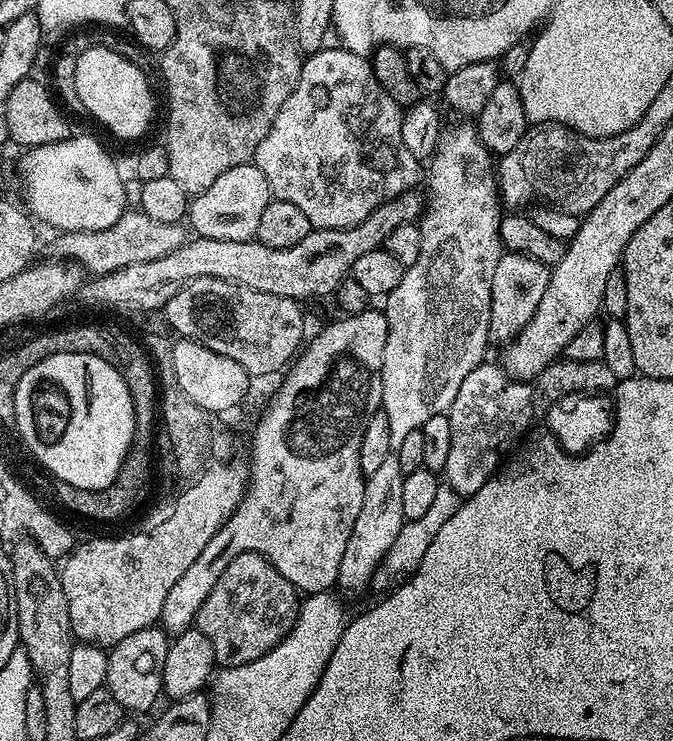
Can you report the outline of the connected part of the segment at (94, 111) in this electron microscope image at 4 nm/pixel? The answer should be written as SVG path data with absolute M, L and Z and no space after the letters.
M94 47L86 50L81 56L76 57L74 70L74 86L78 90L80 108L88 111L100 124L105 124L116 136L124 140L136 140L152 124L152 85L143 76L135 61L125 53L116 53L110 49Z

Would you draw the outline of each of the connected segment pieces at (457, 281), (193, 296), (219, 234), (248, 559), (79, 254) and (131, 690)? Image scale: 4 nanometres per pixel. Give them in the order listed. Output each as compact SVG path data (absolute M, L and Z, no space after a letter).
M456 122L453 128L445 127L440 133L440 140L437 143L436 151L433 153L430 163L426 168L426 180L428 176L428 196L426 207L418 221L420 225L420 233L422 234L422 250L418 254L418 262L407 265L402 274L402 282L398 282L398 286L394 286L394 290L383 301L382 311L386 322L388 323L388 333L386 334L386 350L382 354L382 410L386 414L386 418L390 422L390 454L386 454L386 458L380 463L379 469L375 474L370 474L364 482L364 493L362 494L362 510L358 510L358 518L354 521L354 530L350 530L350 539L346 542L346 551L342 553L342 566L338 570L338 578L336 584L344 587L348 592L360 592L365 587L371 585L372 575L380 569L381 562L386 558L386 554L390 550L390 546L394 546L394 538L398 538L398 534L402 530L405 518L402 514L402 482L404 481L405 472L402 466L398 466L398 450L402 446L402 441L410 434L410 430L425 424L430 418L434 418L434 414L445 414L448 407L454 402L462 381L466 378L466 374L470 374L470 370L474 370L479 364L485 363L486 356L484 351L490 348L488 339L488 331L490 330L490 282L494 282L494 269L497 268L498 262L502 255L502 245L500 243L500 217L502 215L502 201L498 195L498 181L496 179L496 168L494 167L494 157L491 152L486 150L486 146L482 146L482 142L476 133L475 123L472 122Z
M198 278L189 284L183 284L170 298L170 302L162 309L167 325L177 337L202 342L214 354L226 354L226 358L234 358L238 366L248 371L249 377L272 376L276 371L287 369L294 357L301 351L305 343L304 312L301 301L291 300L278 294L262 294L258 290L250 290L246 286L238 286L234 282L226 282L218 278Z
M255 162L230 166L226 174L216 179L206 190L191 197L188 206L187 223L197 237L222 238L230 242L250 240L258 230L258 221L261 220L266 206L273 200L272 191L266 182L266 174L258 170Z
M243 552L222 570L214 590L206 594L206 602L196 615L194 627L206 634L214 646L214 658L220 668L246 666L254 658L262 658L290 634L296 621L302 596L289 580L282 578L266 557L256 552Z
M126 210L114 226L106 226L106 230L86 230L85 232L66 232L57 235L57 257L71 260L79 264L85 273L99 278L122 270L126 266L134 266L134 262L154 262L154 258L166 258L174 250L186 243L183 223L157 222L139 210Z
M153 626L146 630L138 630L138 634L130 634L122 638L122 642L111 645L108 652L106 687L129 713L148 712L155 706L156 699L161 698L164 691L163 670L169 643L169 633L159 626Z

